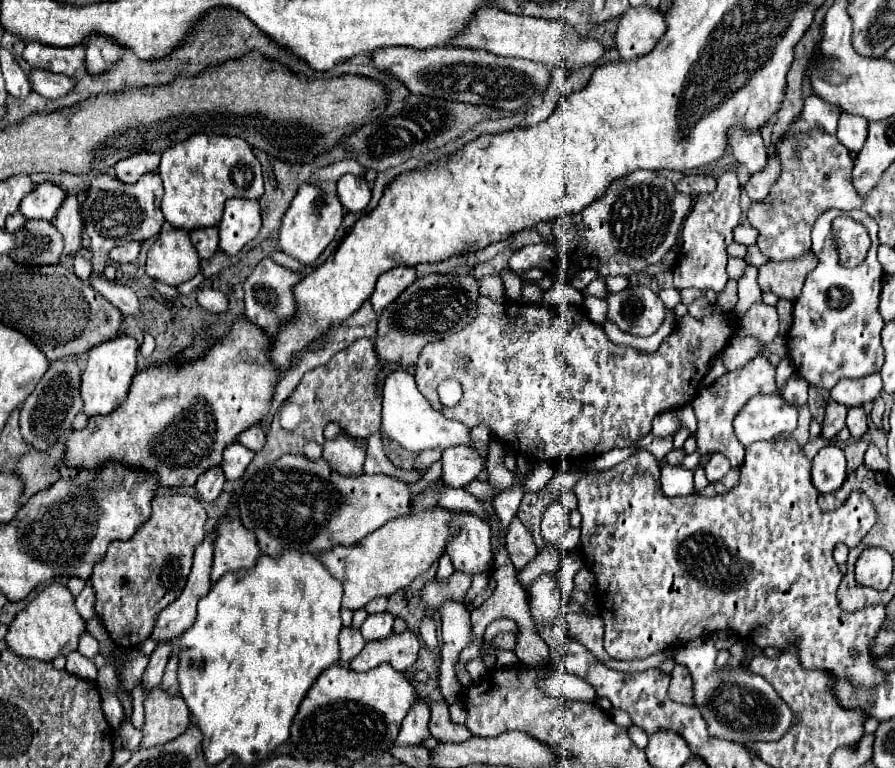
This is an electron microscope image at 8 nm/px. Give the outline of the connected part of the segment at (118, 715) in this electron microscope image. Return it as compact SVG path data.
M100 689L100 693L102 693L102 705L104 705L104 715L108 717L108 723L116 729L120 723L122 723L122 717L124 717L124 709L122 709L122 705L120 705L120 701L116 699L116 697L112 697L112 693L104 693L102 689Z

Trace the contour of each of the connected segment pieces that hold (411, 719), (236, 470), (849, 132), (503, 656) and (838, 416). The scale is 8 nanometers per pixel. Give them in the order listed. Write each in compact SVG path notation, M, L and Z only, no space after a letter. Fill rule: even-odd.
M420 699L418 705L414 705L408 717L404 719L400 735L396 737L396 745L422 745L428 737L432 737L428 721L430 721L430 709Z
M232 443L224 449L224 459L222 459L222 471L228 481L238 481L250 461L254 459L254 451L248 451L248 447L240 443Z
M844 113L840 117L838 139L848 151L858 153L866 141L866 135L868 135L868 121L864 121L864 117L852 113Z
M497 650L496 667L512 668L518 664L518 658L514 651Z
M828 399L828 405L826 405L826 417L824 417L824 423L822 423L822 439L826 441L834 441L834 437L838 435L838 431L842 431L846 425L846 411L844 405L836 405L832 399Z

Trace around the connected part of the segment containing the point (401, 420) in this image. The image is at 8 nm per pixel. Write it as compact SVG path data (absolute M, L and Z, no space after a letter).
M396 369L382 381L382 433L396 441L410 453L422 453L428 449L446 449L450 445L468 445L470 433L466 425L442 417L434 411L424 395L416 389L414 375Z

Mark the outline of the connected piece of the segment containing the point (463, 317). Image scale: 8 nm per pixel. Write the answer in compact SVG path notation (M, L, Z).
M428 275L422 279L416 279L394 303L390 303L382 315L378 317L378 331L376 331L376 355L380 361L396 363L402 369L410 369L416 363L416 357L420 349L430 343L444 339L468 325L476 313L476 297L478 297L478 285L474 277L466 275Z

